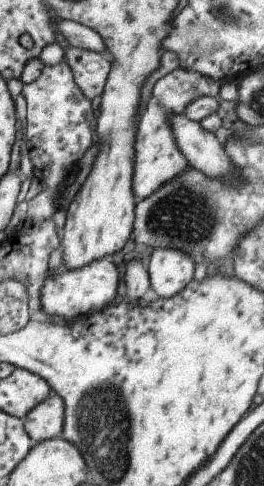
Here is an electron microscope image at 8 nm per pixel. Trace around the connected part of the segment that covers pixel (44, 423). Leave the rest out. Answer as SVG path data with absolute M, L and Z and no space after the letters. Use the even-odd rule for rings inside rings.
M58 394L34 406L23 419L26 434L35 443L61 437L64 429L65 408Z

